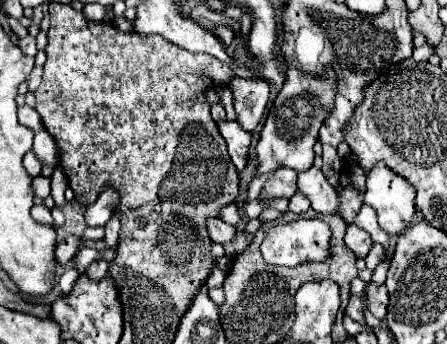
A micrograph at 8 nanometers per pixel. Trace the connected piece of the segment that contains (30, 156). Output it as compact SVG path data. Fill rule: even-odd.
M27 152L27 154L25 154L23 166L25 166L25 170L27 170L27 174L29 174L31 178L35 178L35 176L41 174L41 164L39 164L39 160L35 158L33 152Z

